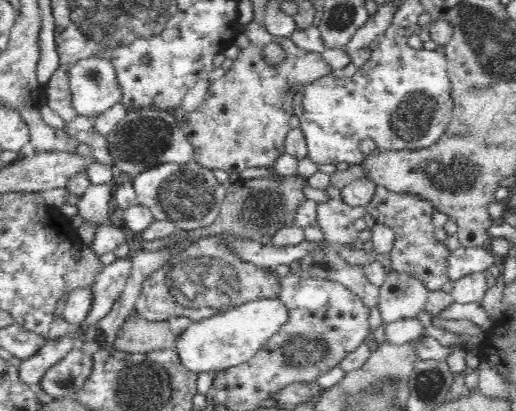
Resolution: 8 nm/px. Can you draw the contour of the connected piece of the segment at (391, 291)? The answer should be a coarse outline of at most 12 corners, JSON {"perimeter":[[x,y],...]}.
{"perimeter":[[391,256],[380,286],[381,317],[389,324],[416,317],[430,290],[415,275],[396,271]]}

